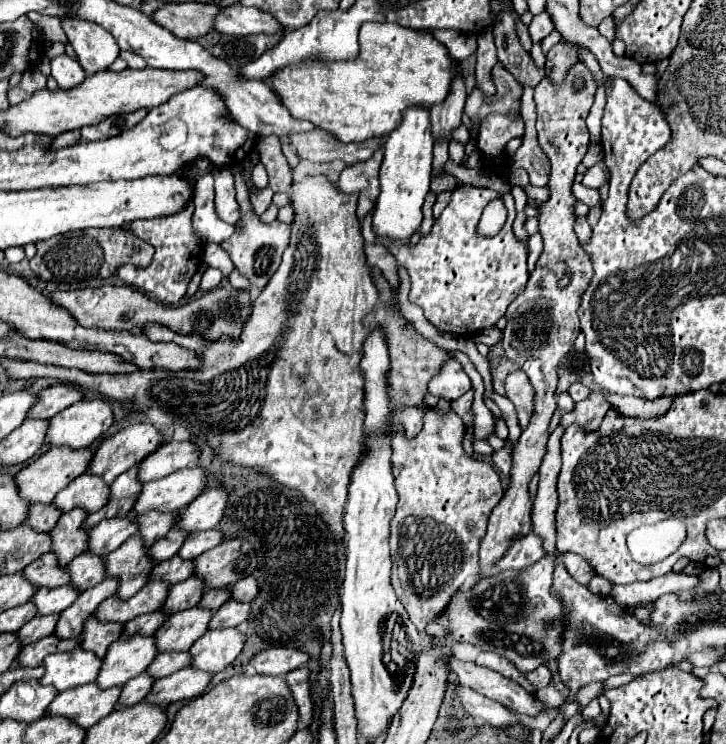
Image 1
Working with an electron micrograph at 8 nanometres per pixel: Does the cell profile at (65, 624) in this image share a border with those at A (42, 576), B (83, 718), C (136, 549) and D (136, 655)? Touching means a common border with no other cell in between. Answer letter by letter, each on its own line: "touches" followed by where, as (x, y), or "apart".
A: apart
B: apart
C: touches (119, 581)
D: apart

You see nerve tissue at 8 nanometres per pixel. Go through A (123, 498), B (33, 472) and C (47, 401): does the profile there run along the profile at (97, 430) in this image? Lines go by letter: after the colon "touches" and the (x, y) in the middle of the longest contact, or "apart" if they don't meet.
A: apart
B: touches (70, 447)
C: touches (66, 407)

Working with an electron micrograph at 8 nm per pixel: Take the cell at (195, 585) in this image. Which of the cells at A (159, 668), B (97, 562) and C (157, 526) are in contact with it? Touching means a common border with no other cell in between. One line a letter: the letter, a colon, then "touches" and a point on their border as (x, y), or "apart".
A: apart
B: apart
C: apart

